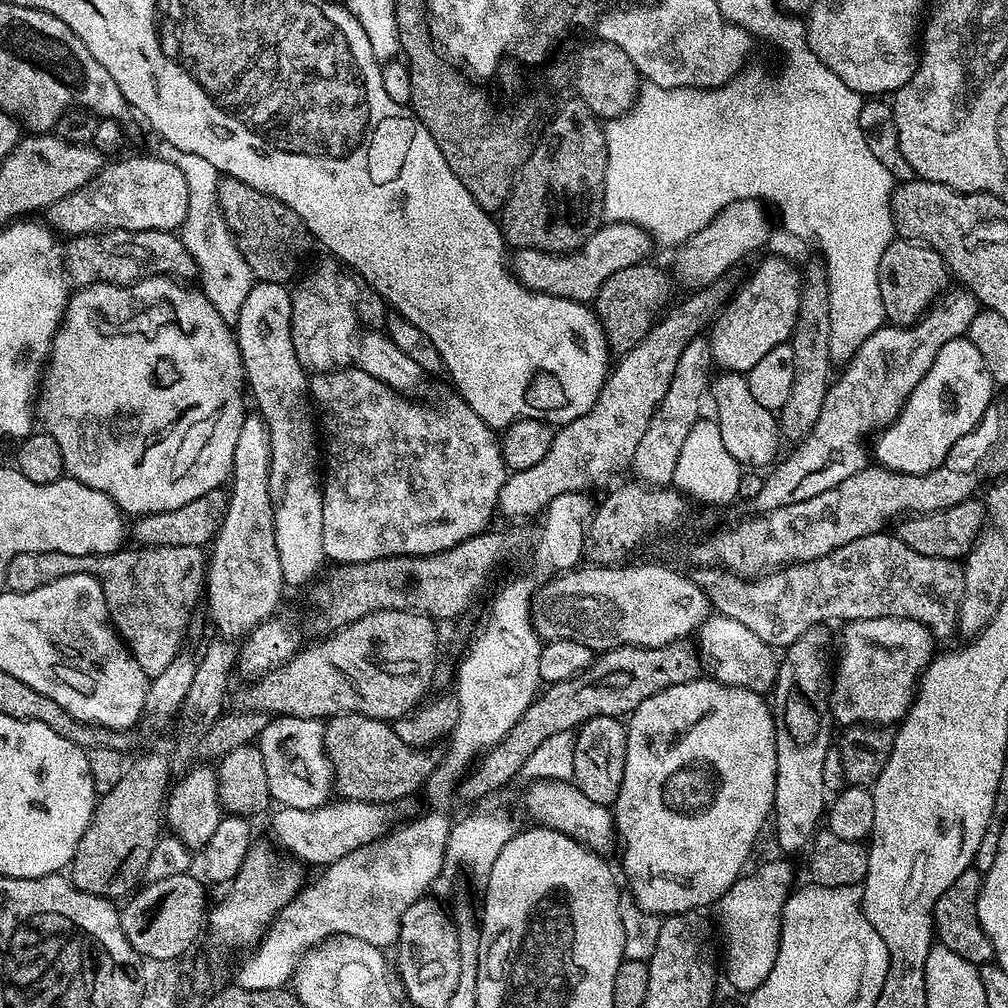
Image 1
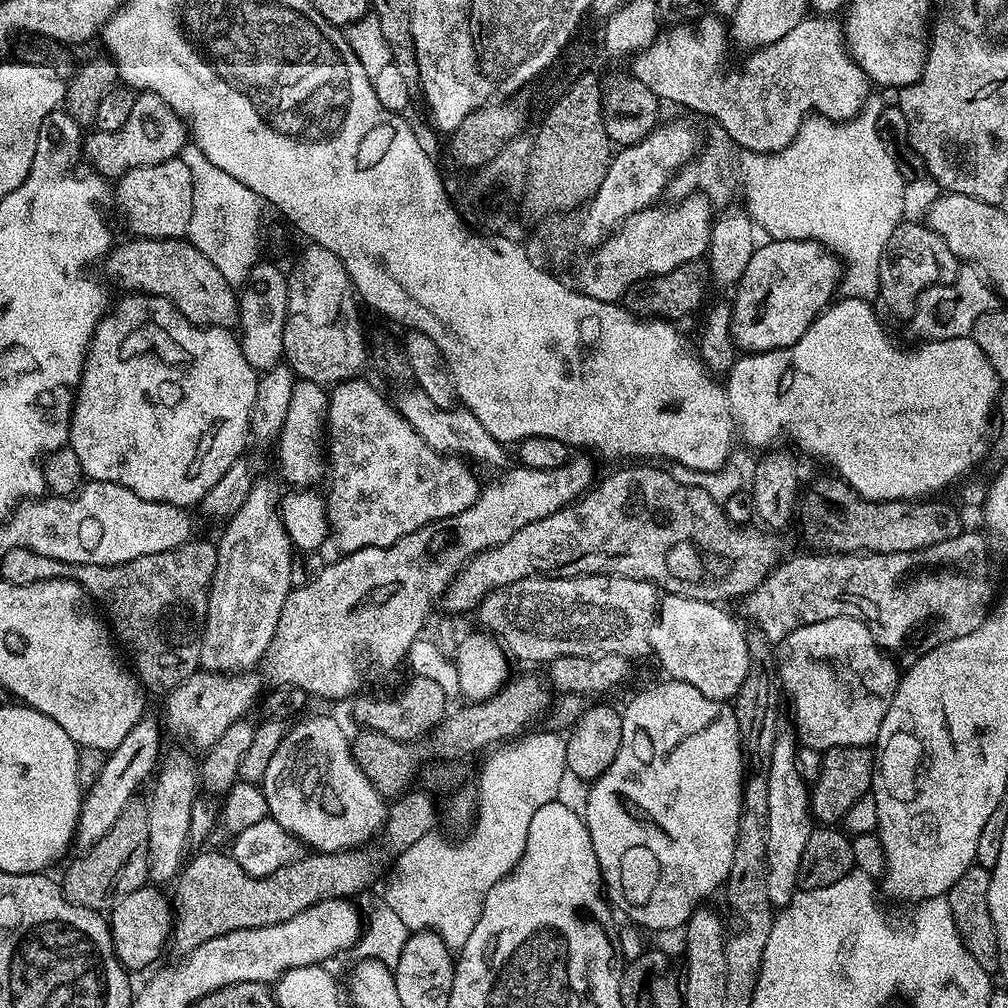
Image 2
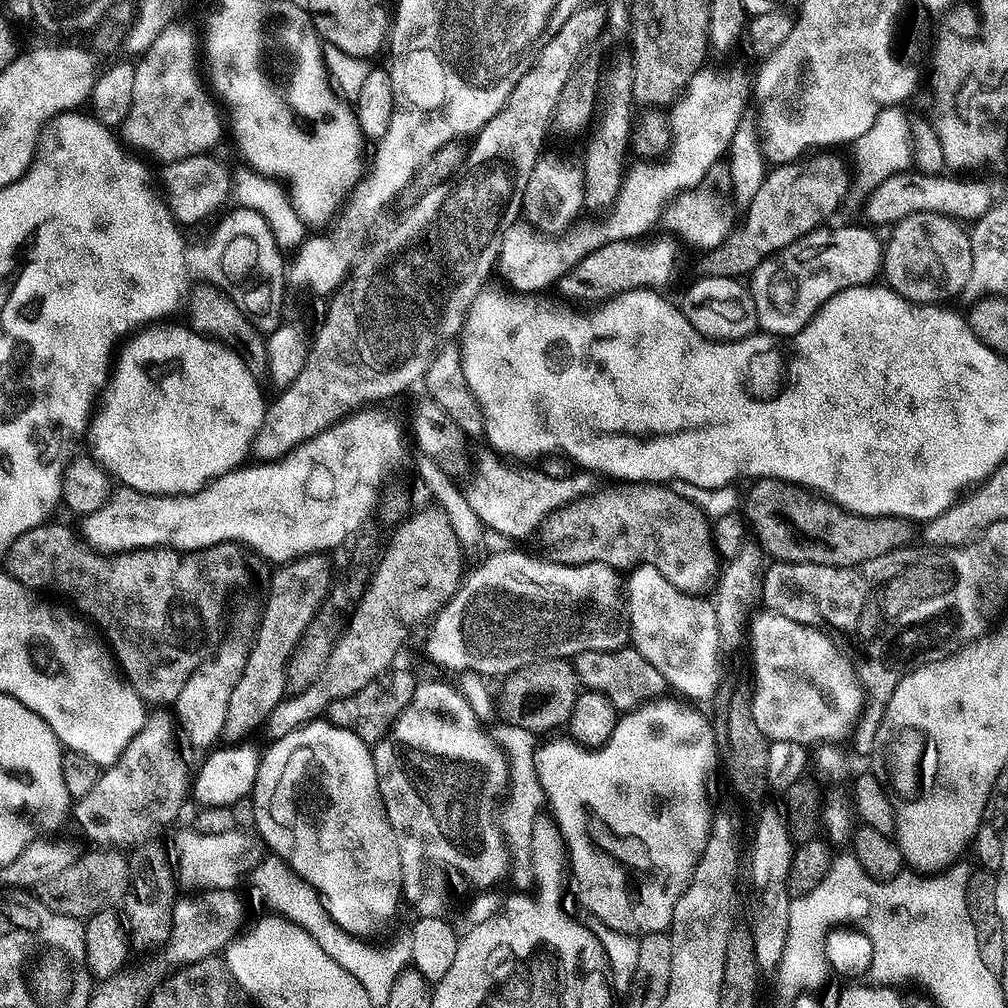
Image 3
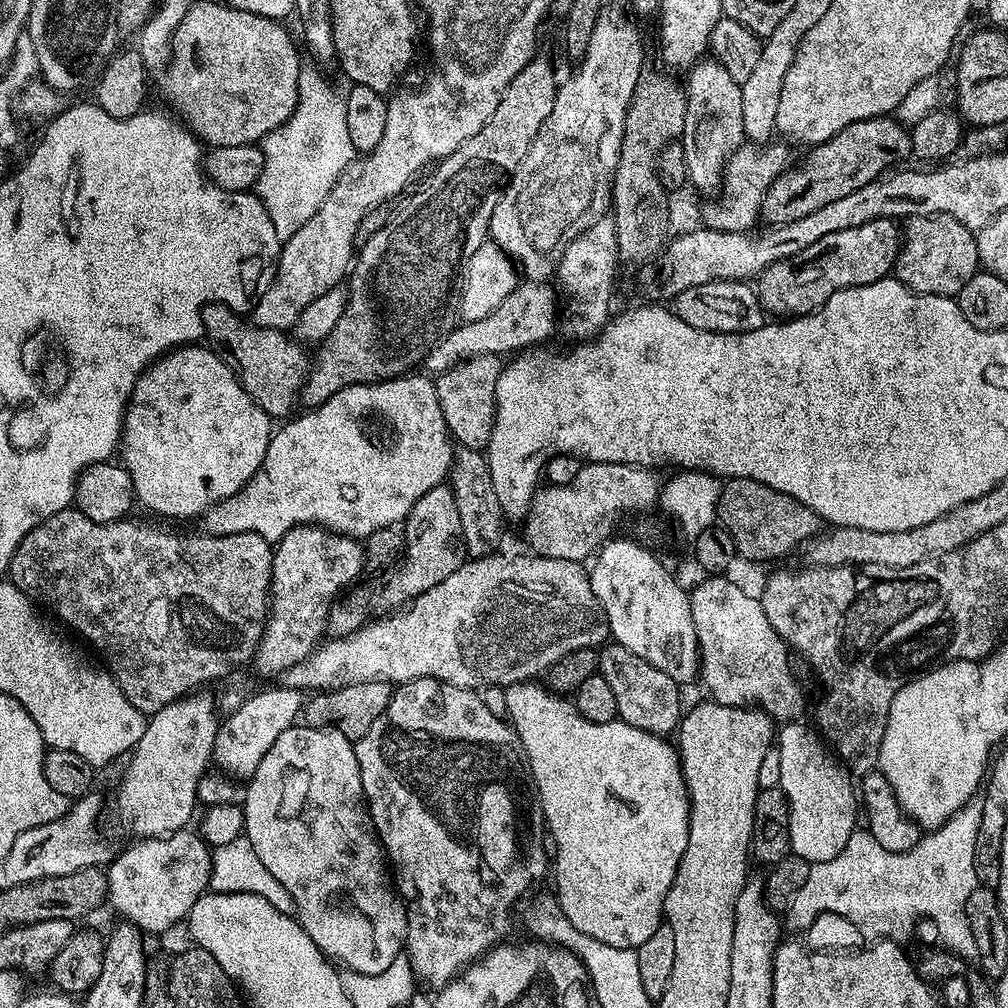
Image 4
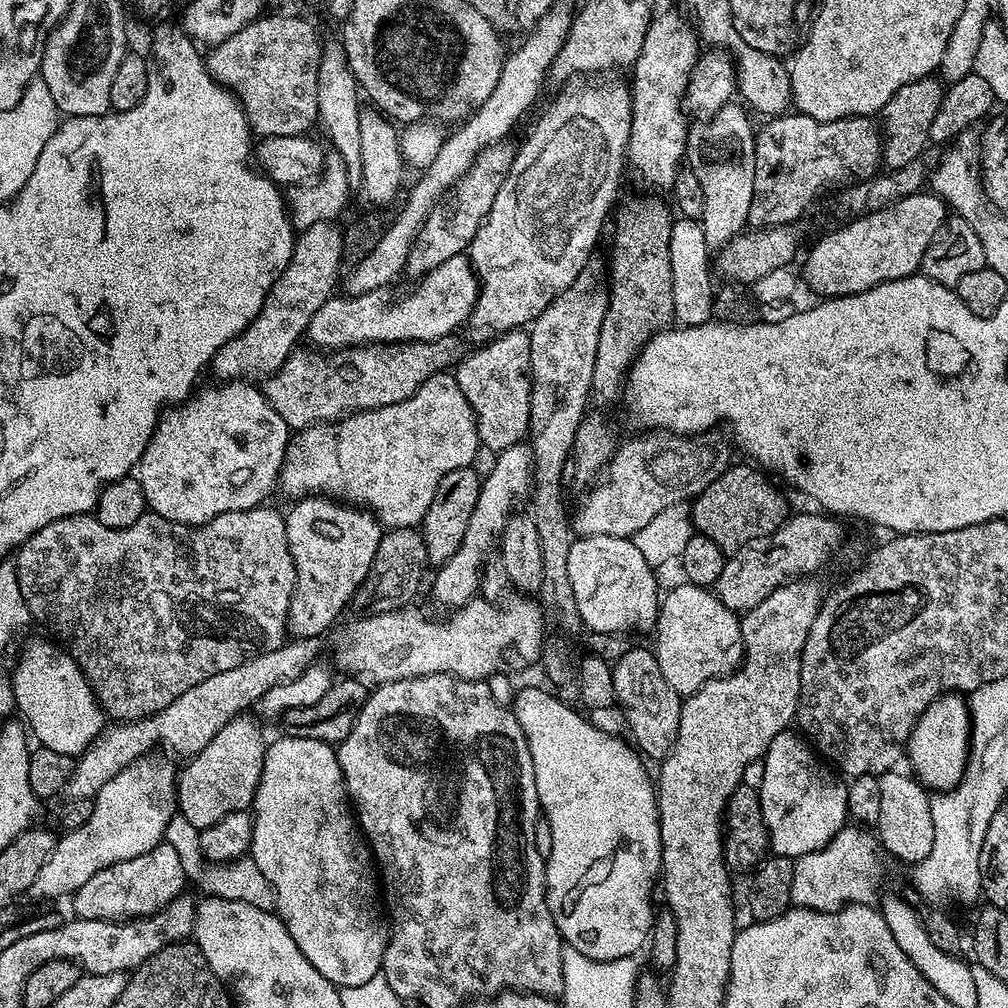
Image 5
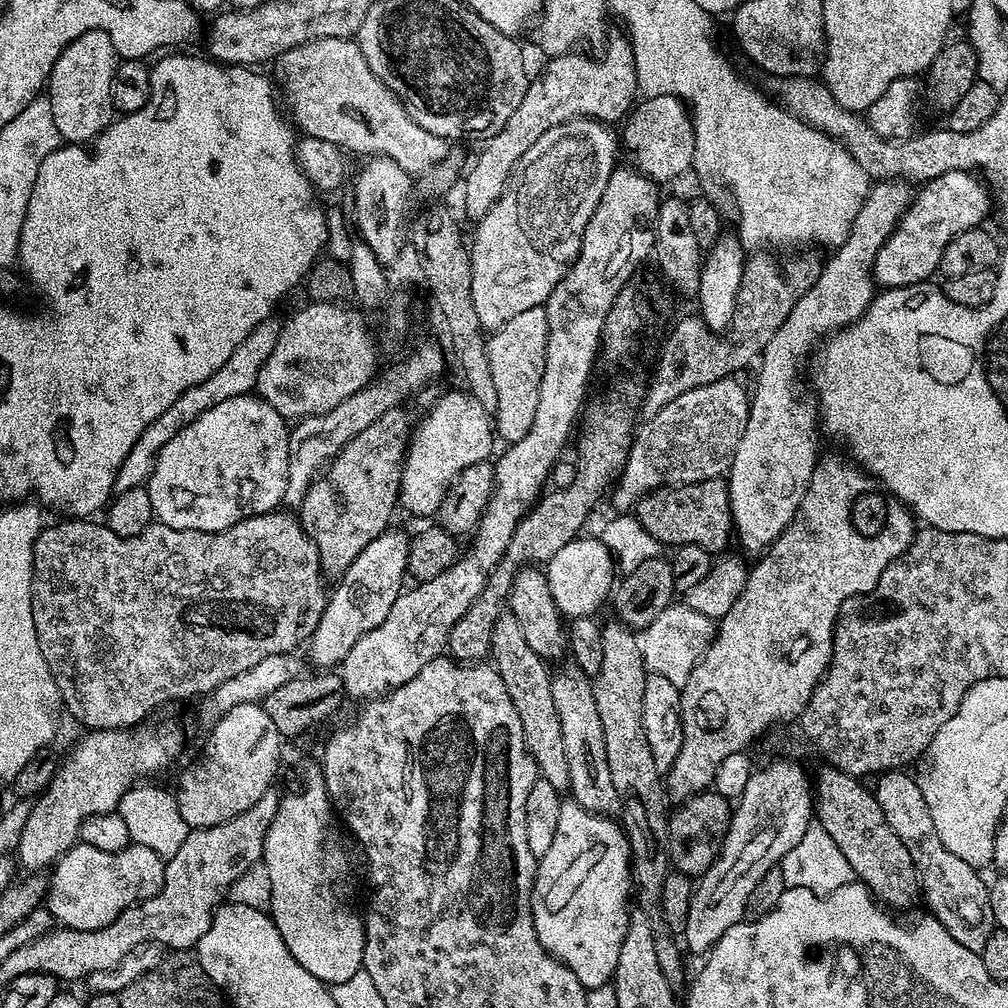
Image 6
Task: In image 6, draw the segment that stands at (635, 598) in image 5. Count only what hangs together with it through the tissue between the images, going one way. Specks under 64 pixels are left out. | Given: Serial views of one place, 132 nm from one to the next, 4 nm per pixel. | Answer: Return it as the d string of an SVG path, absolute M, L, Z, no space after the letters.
M577 538L566 542L566 546L562 546L562 550L558 550L558 554L554 554L554 558L550 558L546 565L550 594L561 617L564 618L592 616L595 608L604 599L609 599L614 588L612 553L608 551L603 539L584 539Z

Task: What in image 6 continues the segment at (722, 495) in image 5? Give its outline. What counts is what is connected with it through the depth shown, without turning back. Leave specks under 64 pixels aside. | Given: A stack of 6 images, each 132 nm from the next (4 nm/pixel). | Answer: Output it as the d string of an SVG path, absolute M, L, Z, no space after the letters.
M724 478L658 488L636 501L634 515L661 546L689 544L702 546L713 554L720 554L727 546L728 539L731 541L734 536L728 482Z

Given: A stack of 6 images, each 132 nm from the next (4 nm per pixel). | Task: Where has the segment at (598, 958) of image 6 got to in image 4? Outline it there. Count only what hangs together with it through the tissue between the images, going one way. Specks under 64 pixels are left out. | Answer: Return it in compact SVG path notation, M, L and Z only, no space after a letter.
M525 682L522 684L509 684L503 689L504 704L508 707L506 713L511 727L516 730L516 737L524 748L524 756L531 773L535 795L538 797L538 808L544 811L544 820L548 823L548 832L556 843L556 890L554 897L566 916L582 932L590 938L604 942L606 946L635 949L658 930L664 914L666 894L676 877L682 854L688 845L688 787L684 784L684 776L680 772L680 758L675 747L667 744L664 736L655 736L641 728L630 726L619 718L610 722L590 722L580 716L575 703L571 699L563 698L553 691L536 684L538 682Z

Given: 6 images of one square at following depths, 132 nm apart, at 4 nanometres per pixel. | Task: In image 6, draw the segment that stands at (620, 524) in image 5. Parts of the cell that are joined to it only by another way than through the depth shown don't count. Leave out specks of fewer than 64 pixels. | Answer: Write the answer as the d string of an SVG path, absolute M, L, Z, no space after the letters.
M727 378L687 390L668 406L662 406L654 418L643 421L632 437L618 483L610 492L616 510L631 509L637 500L658 488L723 477L740 441L749 403L749 389L744 389L736 378Z

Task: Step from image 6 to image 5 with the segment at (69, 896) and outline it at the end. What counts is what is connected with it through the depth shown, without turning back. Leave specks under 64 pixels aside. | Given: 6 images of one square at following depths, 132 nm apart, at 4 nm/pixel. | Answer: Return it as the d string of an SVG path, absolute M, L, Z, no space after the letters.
M167 842L154 846L146 854L126 858L98 870L86 886L74 893L75 915L81 920L114 920L123 922L129 918L153 916L161 912L169 902L185 891L184 867L180 856Z

